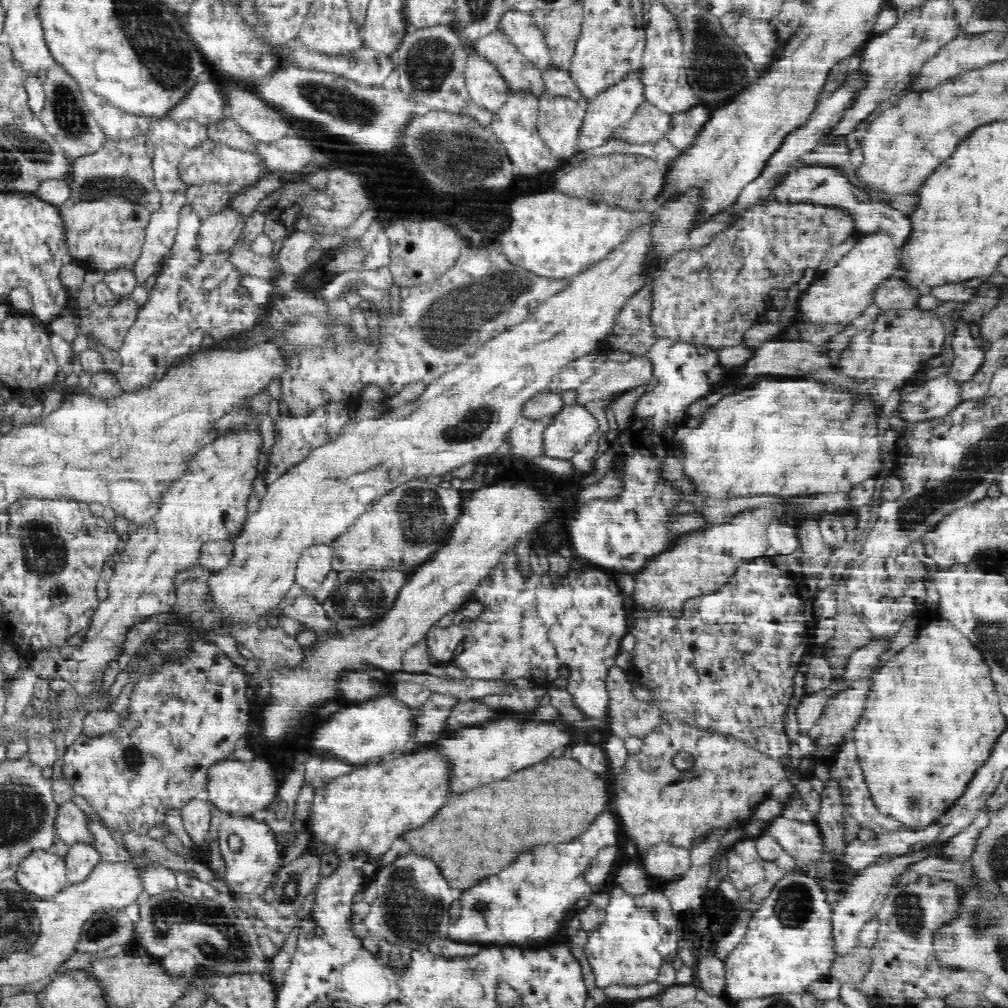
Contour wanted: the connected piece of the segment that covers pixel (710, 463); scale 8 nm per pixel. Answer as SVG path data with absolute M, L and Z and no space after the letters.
M760 380L756 384L756 388L752 390L742 390L740 396L722 397L718 402L714 402L708 410L704 410L702 420L696 428L692 428L688 432L688 436L684 436L680 440L680 466L684 476L692 482L694 492L698 496L731 499L731 498L754 498L761 497L777 497L786 499L787 497L809 497L824 494L824 492L832 493L848 493L856 484L862 484L864 480L876 476L880 470L881 461L878 456L878 444L882 440L876 429L877 416L872 414L872 402L860 400L858 396L850 394L850 392L834 392L830 386L824 386L820 382L814 380Z

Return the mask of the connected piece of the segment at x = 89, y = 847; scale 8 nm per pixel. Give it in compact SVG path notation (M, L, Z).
M72 842L65 856L69 884L84 880L86 874L90 874L90 870L100 860L101 854L92 842Z

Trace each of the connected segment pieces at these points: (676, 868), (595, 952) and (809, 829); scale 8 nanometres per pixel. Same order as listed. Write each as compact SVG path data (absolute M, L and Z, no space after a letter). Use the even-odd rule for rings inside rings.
M660 844L650 850L641 865L652 876L662 876L668 881L682 878L692 866L691 854L688 849Z
M614 886L609 893L608 916L598 930L587 933L584 952L597 986L608 984L644 984L656 980L665 959L677 954L679 923L674 918L668 899L662 892L649 890L644 896L628 895Z
M778 816L764 833L773 835L792 857L796 867L818 866L826 848L822 831L815 822L802 822Z

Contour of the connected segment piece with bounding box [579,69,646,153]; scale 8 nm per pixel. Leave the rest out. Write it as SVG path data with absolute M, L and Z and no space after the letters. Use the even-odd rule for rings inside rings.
M641 69L628 71L620 82L609 86L603 93L596 96L587 106L586 118L579 134L579 144L582 146L583 153L596 148L596 146L606 144L611 138L612 133L615 132L615 129L630 121L635 116L636 109L644 104L644 102L646 102L645 84Z

